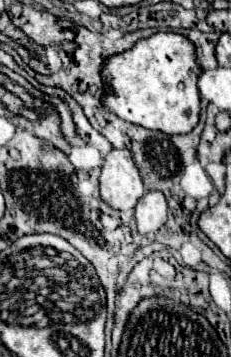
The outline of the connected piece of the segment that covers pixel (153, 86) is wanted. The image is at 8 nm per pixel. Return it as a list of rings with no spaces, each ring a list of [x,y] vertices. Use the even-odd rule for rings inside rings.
[[[175,32],[141,38],[133,48],[105,60],[101,104],[119,118],[165,134],[191,132],[199,120],[197,76],[201,66],[195,60],[193,44]]]

